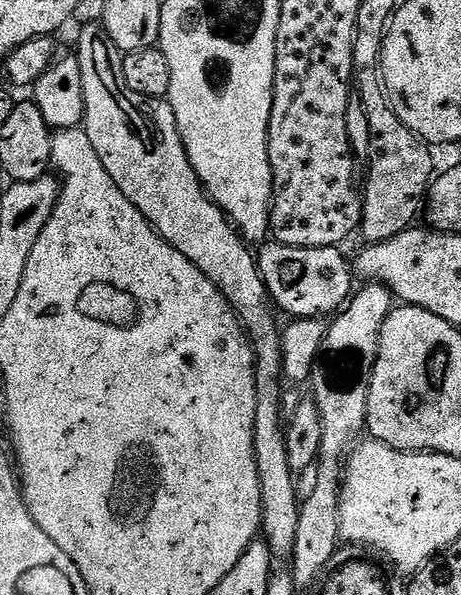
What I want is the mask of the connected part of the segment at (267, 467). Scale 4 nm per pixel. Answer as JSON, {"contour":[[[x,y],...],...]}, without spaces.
{"contour":[[[103,25],[85,26],[79,31],[80,43],[74,47],[76,59],[80,61],[82,68],[82,96],[84,97],[84,121],[82,129],[86,132],[86,136],[90,136],[90,144],[94,144],[94,152],[98,152],[98,160],[102,160],[102,168],[106,168],[106,172],[110,176],[110,180],[114,180],[114,184],[118,184],[118,188],[122,192],[122,196],[126,196],[126,200],[130,200],[130,204],[134,204],[134,208],[138,208],[138,212],[142,212],[142,216],[151,224],[151,226],[167,240],[171,246],[178,248],[178,252],[182,252],[182,256],[186,256],[186,260],[190,260],[194,264],[194,268],[198,268],[198,272],[202,272],[202,276],[206,276],[206,280],[210,280],[219,288],[232,306],[232,311],[236,313],[237,318],[246,327],[246,333],[254,343],[254,357],[256,360],[256,411],[254,412],[254,456],[256,457],[256,467],[258,468],[258,480],[260,481],[260,509],[262,511],[262,530],[266,535],[268,547],[272,550],[273,559],[284,560],[291,559],[292,549],[294,548],[294,540],[298,536],[298,516],[300,515],[301,499],[296,498],[296,482],[294,472],[290,468],[290,456],[286,456],[286,444],[284,443],[285,427],[282,425],[282,417],[280,415],[280,405],[282,397],[280,397],[280,382],[284,378],[284,369],[282,368],[282,354],[280,352],[280,336],[281,331],[276,330],[276,318],[273,307],[270,305],[268,297],[268,289],[260,275],[258,258],[255,253],[250,251],[249,243],[245,242],[240,236],[240,231],[229,222],[227,216],[222,213],[215,202],[208,197],[204,191],[204,185],[200,183],[200,178],[197,177],[192,165],[188,160],[188,154],[184,150],[184,145],[180,139],[178,132],[178,124],[174,120],[174,112],[172,106],[165,99],[151,98],[150,96],[138,96],[138,92],[130,92],[130,88],[126,88],[124,77],[122,76],[122,51],[110,41],[108,33],[105,32]]]}

